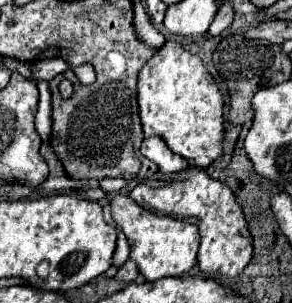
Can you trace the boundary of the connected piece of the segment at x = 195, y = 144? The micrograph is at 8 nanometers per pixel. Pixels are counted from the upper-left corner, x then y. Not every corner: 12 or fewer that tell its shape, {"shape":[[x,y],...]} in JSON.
{"shape":[[168,41],[138,75],[144,135],[196,167],[222,155],[224,95]]}

